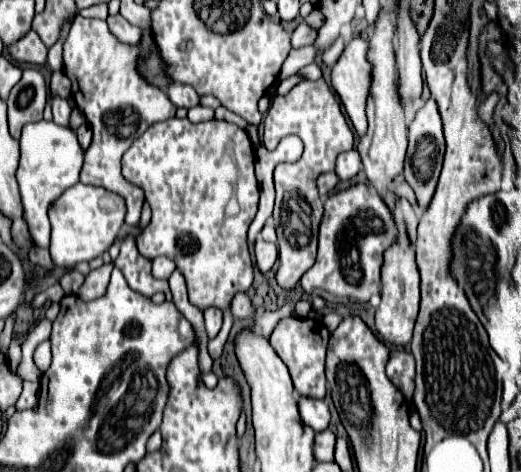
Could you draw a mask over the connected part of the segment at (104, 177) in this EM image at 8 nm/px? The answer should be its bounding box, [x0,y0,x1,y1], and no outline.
[63,16,177,224]

